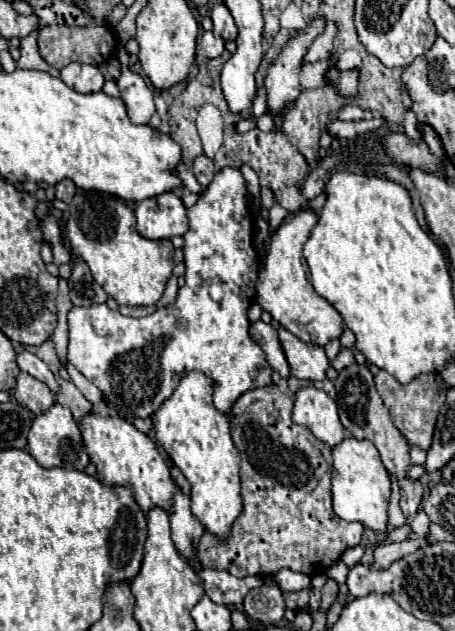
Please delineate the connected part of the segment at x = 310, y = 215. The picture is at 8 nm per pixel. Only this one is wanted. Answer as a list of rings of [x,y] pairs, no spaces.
[[[300,209],[298,213],[282,221],[282,225],[272,237],[268,255],[262,263],[256,291],[258,291],[258,305],[264,311],[268,311],[274,321],[278,321],[284,329],[288,329],[298,339],[324,347],[328,341],[342,335],[344,323],[340,313],[314,291],[310,283],[310,271],[302,255],[302,247],[308,241],[316,223],[318,223],[318,217],[310,209]]]

